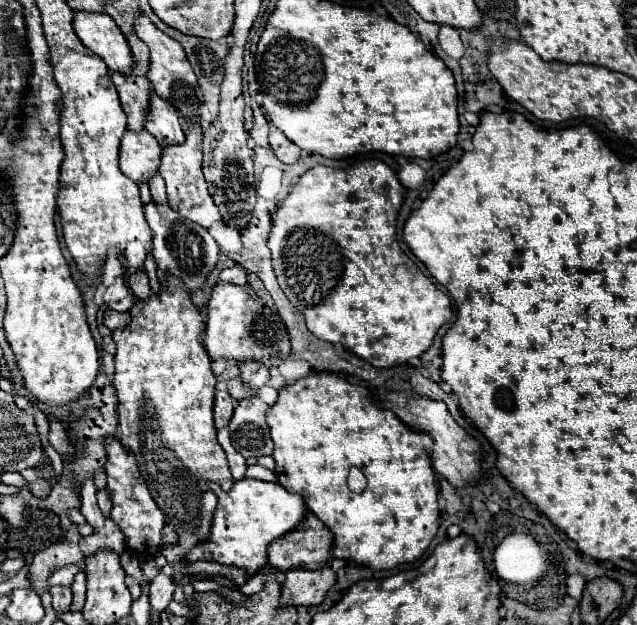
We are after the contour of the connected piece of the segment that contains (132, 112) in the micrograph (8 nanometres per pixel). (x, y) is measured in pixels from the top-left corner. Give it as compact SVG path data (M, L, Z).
M111 73L111 79L117 87L123 111L127 113L127 131L139 133L149 115L149 99L153 93L151 81L147 77L121 73Z

